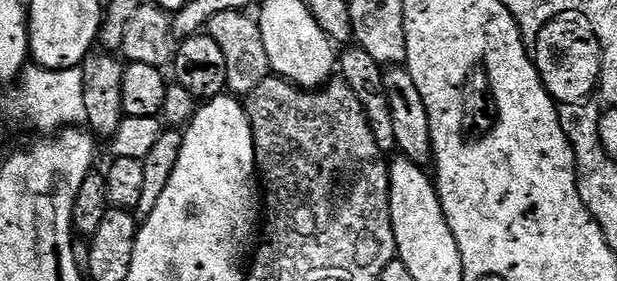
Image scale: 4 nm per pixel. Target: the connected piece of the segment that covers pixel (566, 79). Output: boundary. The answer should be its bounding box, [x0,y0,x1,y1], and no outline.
[532,18,601,105]

